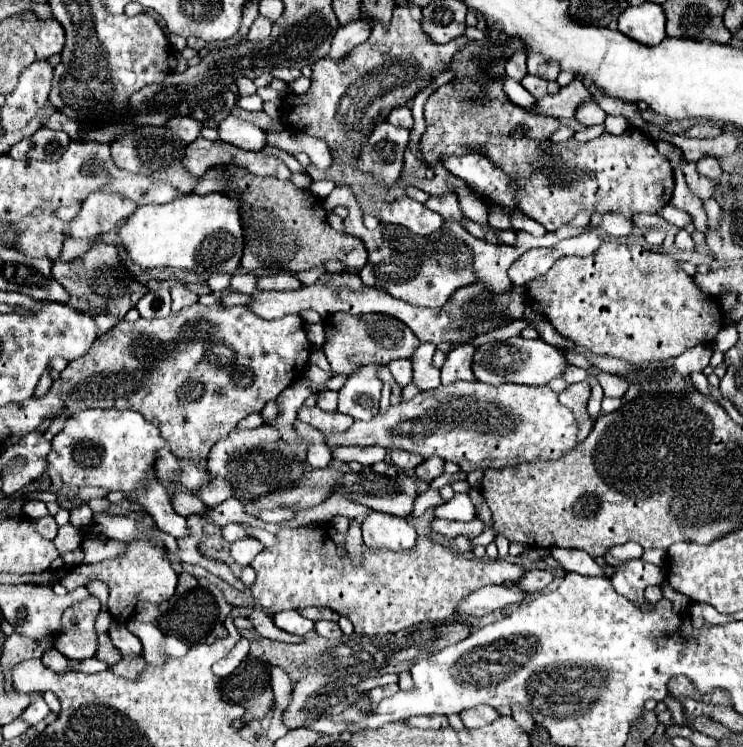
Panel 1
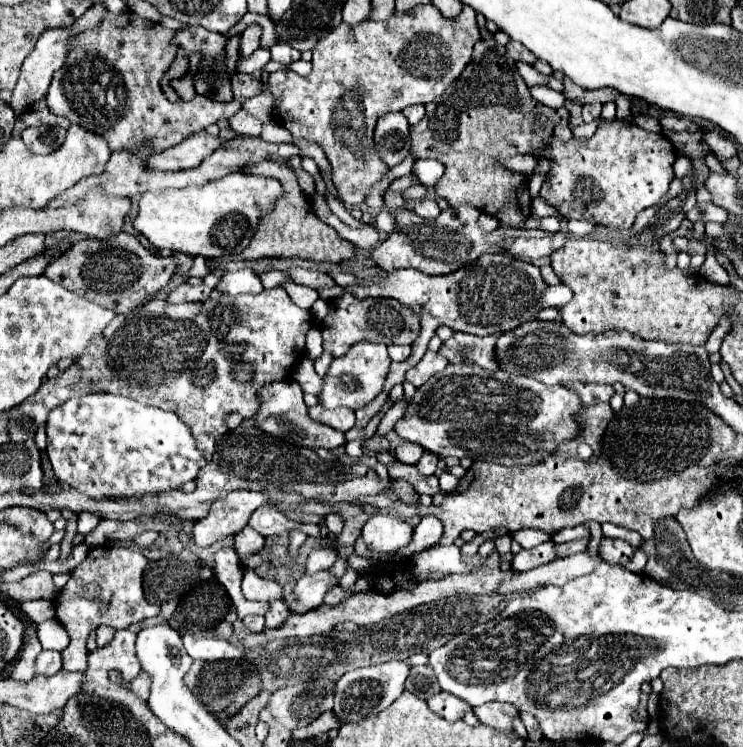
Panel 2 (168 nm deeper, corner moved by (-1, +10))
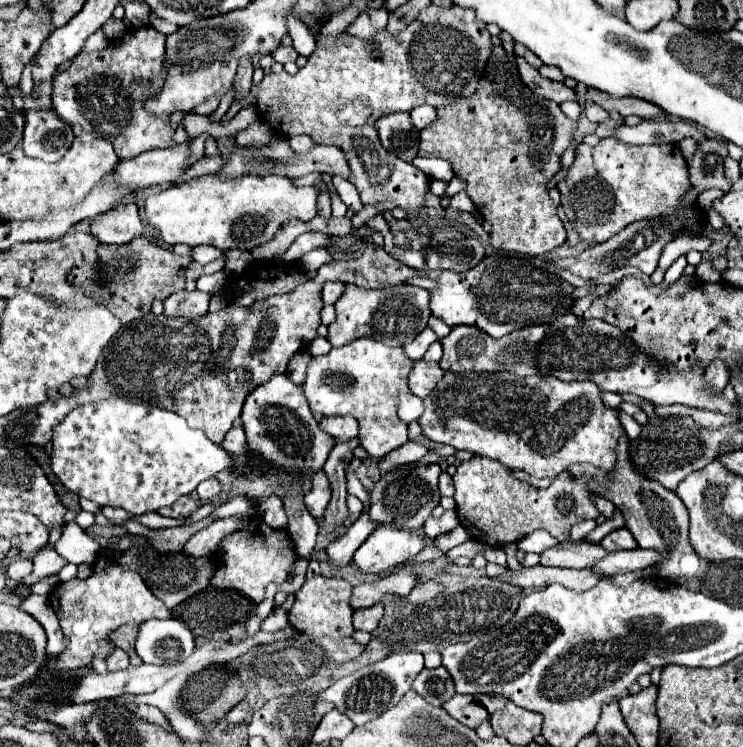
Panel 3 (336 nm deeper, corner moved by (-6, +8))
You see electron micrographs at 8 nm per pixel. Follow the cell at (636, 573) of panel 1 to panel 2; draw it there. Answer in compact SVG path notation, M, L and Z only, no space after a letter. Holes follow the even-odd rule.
M602 539L602 545L600 545L600 555L606 563L610 565L620 565L620 567L626 567L632 557L634 557L634 547L632 545L626 545L626 541L614 541L614 539Z

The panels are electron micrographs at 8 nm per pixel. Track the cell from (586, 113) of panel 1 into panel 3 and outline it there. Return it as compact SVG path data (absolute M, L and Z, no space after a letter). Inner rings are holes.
M587 103L587 105L585 105L585 115L587 115L587 119L593 121L593 123L603 123L605 119L609 119L609 113L607 113L603 107L595 105L595 103Z

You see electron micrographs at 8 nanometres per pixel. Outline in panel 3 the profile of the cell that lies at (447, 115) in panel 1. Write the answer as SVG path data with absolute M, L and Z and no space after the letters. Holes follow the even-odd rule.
M495 47L475 97L439 107L437 123L431 123L421 131L419 157L441 157L451 163L455 175L467 183L465 191L473 199L481 217L491 223L493 247L537 257L565 243L565 227L551 203L547 183L561 169L561 155L571 143L575 129L577 121L567 119L557 103L539 99L523 85L515 57L503 47Z

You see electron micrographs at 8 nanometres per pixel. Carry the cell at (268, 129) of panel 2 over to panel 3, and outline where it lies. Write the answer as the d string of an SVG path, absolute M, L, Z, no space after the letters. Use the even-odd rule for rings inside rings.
M295 135L295 137L289 137L289 145L295 153L309 153L313 149L313 139L307 137L307 135Z

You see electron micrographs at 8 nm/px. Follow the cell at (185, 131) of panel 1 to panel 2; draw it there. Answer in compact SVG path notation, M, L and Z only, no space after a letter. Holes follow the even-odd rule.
M106 9L104 17L96 29L84 31L76 39L70 41L68 59L66 59L64 67L60 67L54 73L54 79L50 83L50 89L46 95L48 107L52 109L52 113L64 115L72 123L76 123L84 129L92 129L94 133L106 137L112 151L138 149L142 153L164 151L172 145L180 143L190 133L202 131L208 125L216 123L220 117L226 117L226 119L232 117L242 107L240 101L218 103L218 101L196 95L191 101L181 102L181 105L177 107L164 97L158 81L162 79L162 75L168 71L168 65L176 57L178 47L174 45L174 37L176 37L176 31L166 29L160 23L146 21L132 11L124 11L120 15L114 15Z

